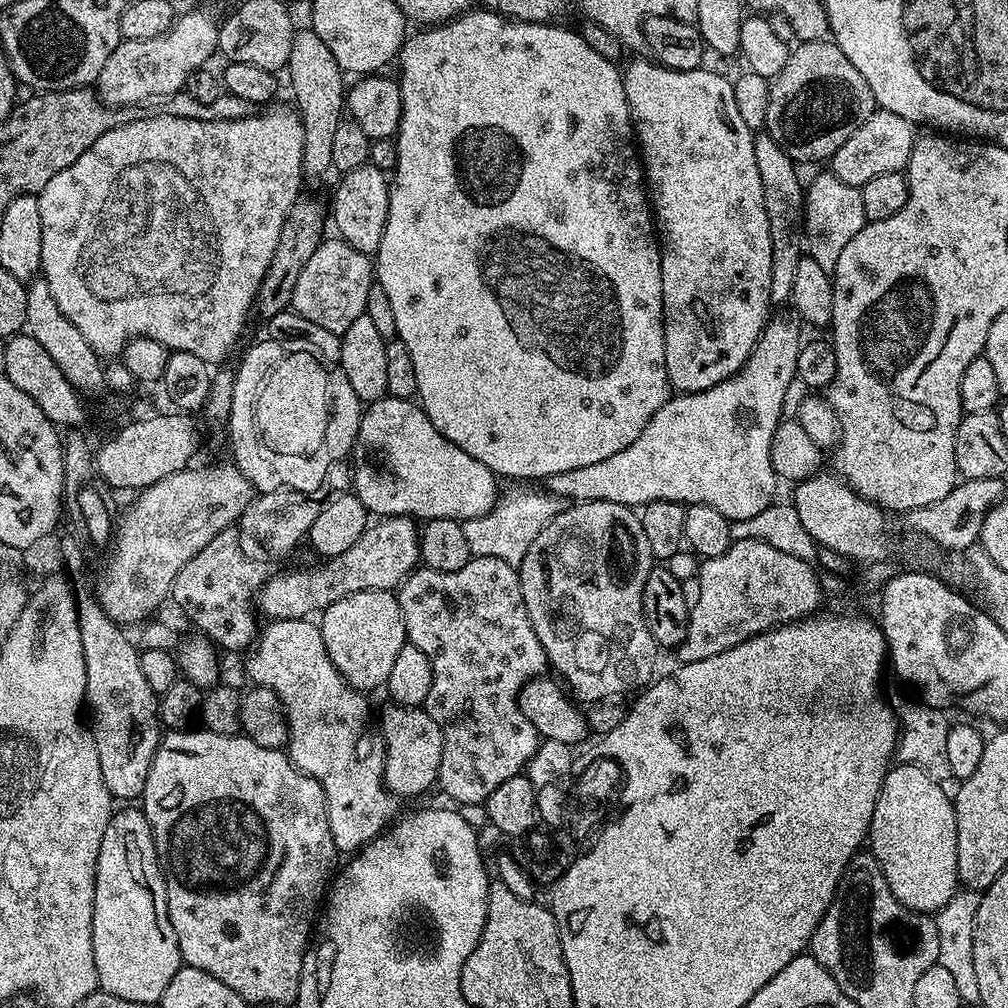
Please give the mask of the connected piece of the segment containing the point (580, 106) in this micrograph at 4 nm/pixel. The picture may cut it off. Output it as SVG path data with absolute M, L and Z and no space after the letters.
M469 10L469 11L467 11L467 12L465 12L465 13L464 13L464 15L463 15L463 16L458 16L458 17L456 17L456 19L455 19L455 20L450 20L450 21L447 21L447 22L445 22L445 23L442 23L442 24L438 24L438 25L435 25L435 26L428 26L428 27L425 27L425 28L424 28L424 29L423 29L423 30L420 30L420 31L417 31L417 32L420 32L420 33L418 33L418 34L417 34L417 36L412 36L412 35L409 35L409 36L408 36L408 37L407 37L407 39L405 39L405 42L404 42L404 47L403 47L403 48L401 48L401 49L400 49L400 54L399 54L399 57L398 57L398 65L399 65L399 64L400 64L400 76L399 76L399 75L398 75L398 83L399 83L399 86L400 86L400 93L401 93L401 94L402 94L402 122L401 122L401 123L400 123L400 125L399 125L399 126L398 126L398 130L397 130L397 131L396 131L396 134L395 134L395 137L394 137L394 139L395 139L395 141L396 141L396 149L397 149L397 150L398 150L398 162L397 162L397 163L396 163L396 168L395 168L395 170L393 170L393 171L392 171L392 173L390 173L390 183L389 183L389 185L388 185L388 193L389 193L389 194L390 194L390 210L389 210L389 211L388 211L388 213L387 213L387 214L386 214L386 230L382 230L382 242L381 242L381 243L380 243L380 245L379 245L379 246L378 246L378 250L377 250L377 251L376 251L376 252L375 252L375 253L374 253L374 280L375 280L375 283L377 283L377 284L380 284L380 285L381 285L381 286L382 286L382 290L386 290L386 298L390 298L390 307L392 307L392 309L393 309L393 310L394 310L394 326L395 326L395 327L396 327L396 335L397 335L397 337L398 337L398 338L399 338L399 339L400 339L400 340L401 340L401 342L403 342L403 344L404 344L404 345L405 345L405 346L406 346L406 350L410 350L410 362L414 362L414 374L415 374L415 375L416 375L416 377L417 377L417 378L418 378L418 390L417 390L417 391L416 391L416 396L417 396L417 397L418 397L418 403L419 403L419 405L420 405L420 407L421 407L421 408L423 408L423 410L424 410L424 413L425 413L425 414L426 414L426 418L430 418L430 422L434 422L434 430L438 430L438 434L442 434L442 435L443 435L443 436L445 436L445 437L446 437L446 438L450 438L450 442L454 442L454 446L458 446L458 447L459 447L459 448L461 448L461 449L462 449L462 450L466 450L466 454L470 454L470 458L478 458L478 462L482 462L482 466L486 466L486 467L487 467L487 468L489 468L489 469L490 469L490 471L491 471L491 472L494 472L494 473L496 473L496 475L497 475L497 477L500 477L500 478L504 478L504 476L509 476L509 478L510 478L510 479L512 479L512 482L536 482L536 479L538 479L538 478L539 478L539 476L541 476L541 478L547 478L547 477L550 477L550 476L553 476L553 475L554 475L554 474L562 474L562 473L563 473L563 472L569 472L569 471L570 471L570 470L578 470L578 466L594 466L594 462L602 462L602 461L603 461L603 460L605 460L605 459L606 459L606 458L610 458L610 454L618 454L618 450L626 450L626 446L630 446L630 445L631 445L631 444L632 444L632 443L633 443L633 442L634 442L634 438L638 438L638 434L642 434L642 430L646 430L646 422L650 422L650 418L654 418L654 414L658 414L658 410L659 410L659 409L660 409L660 408L661 408L661 407L662 407L662 405L664 405L664 403L665 403L665 402L667 402L667 400L669 400L669 399L670 399L670 385L669 385L669 382L668 382L668 375L667 375L667 374L666 374L666 346L665 346L665 345L664 345L664 307L663 307L663 306L662 306L662 270L661 270L661 269L660 269L660 246L659 246L659 243L658 243L658 233L657 233L657 231L656 231L656 229L655 229L655 227L654 227L654 217L653 217L653 215L652 215L652 209L651 209L651 207L650 207L650 196L649 196L649 193L648 193L648 192L647 192L647 191L646 191L646 181L645 181L645 178L644 178L644 170L643 170L643 167L642 167L642 161L641 161L641 159L640 159L640 157L639 157L639 155L638 155L638 148L637 148L637 145L636 145L636 144L635 144L635 143L634 143L634 125L633 125L633 122L632 122L632 115L631 115L631 114L629 114L629 113L628 113L628 103L627 103L627 102L626 102L626 90L625 90L625 89L624 89L624 78L623 78L623 75L622 75L622 72L621 72L621 69L620 69L620 68L619 68L619 67L618 67L618 68L617 68L617 69L616 69L616 67L617 67L617 65L616 65L616 64L615 64L615 63L613 63L613 61L610 61L610 60L607 60L607 59L606 59L606 58L602 58L602 54L598 54L598 50L594 50L594 49L593 49L593 48L592 48L592 47L590 47L590 45L589 45L589 44L587 44L587 42L585 42L585 41L584 41L584 38L583 38L583 35L581 35L581 33L580 33L580 32L579 32L579 31L576 31L576 32L571 32L571 30L570 30L570 29L568 29L568 28L555 28L555 27L556 27L556 26L557 26L557 25L556 25L556 24L555 24L555 23L552 23L552 22L549 22L549 23L547 23L547 24L528 24L528 23L527 23L527 22L526 22L526 21L525 21L525 20L509 20L509 19L508 19L508 17L507 17L507 16L499 16L499 15L498 15L498 14L497 14L497 12L489 12L489 11L487 11L487 10Z

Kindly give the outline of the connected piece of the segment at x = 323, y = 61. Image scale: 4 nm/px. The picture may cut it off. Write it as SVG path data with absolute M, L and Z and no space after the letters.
M297 31L290 46L290 58L286 69L288 80L292 83L292 96L296 99L295 107L302 122L304 141L302 142L303 179L316 180L332 168L330 158L334 134L338 131L340 121L346 116L346 80L345 72L334 62L334 54L318 38L314 31Z

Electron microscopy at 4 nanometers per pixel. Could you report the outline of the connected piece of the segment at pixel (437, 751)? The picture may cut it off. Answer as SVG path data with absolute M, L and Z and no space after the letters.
M388 706L382 716L384 733L384 785L397 798L420 796L440 778L444 739L442 730L423 707Z

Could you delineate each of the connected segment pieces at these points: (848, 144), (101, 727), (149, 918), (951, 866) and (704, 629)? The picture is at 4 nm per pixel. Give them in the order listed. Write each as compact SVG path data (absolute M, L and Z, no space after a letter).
M883 110L872 113L832 156L830 171L850 187L860 188L870 178L878 178L881 174L904 172L910 162L910 154L918 139L917 129L906 118L898 114L890 114Z
M91 591L88 592L79 593L76 613L80 619L82 650L86 662L84 699L87 711L92 711L90 731L98 750L98 766L102 766L102 782L106 782L106 790L117 801L136 802L143 797L146 774L150 774L150 762L154 762L154 754L162 739L158 696L150 690L150 685L146 683L146 678L142 674L138 648L128 641L127 634L116 625L119 623L100 605L99 599Z
M124 806L121 810L113 811L110 822L106 826L106 834L102 834L102 850L98 850L98 866L96 867L96 881L94 882L94 914L92 915L92 941L94 942L94 966L98 970L99 987L103 991L114 994L118 998L126 998L126 1002L146 1002L149 1006L159 1005L162 994L166 994L166 986L170 986L170 978L178 974L182 967L178 938L174 934L174 926L170 926L168 913L168 891L164 881L164 870L160 866L160 859L156 853L156 843L152 831L143 811L136 806Z
M897 763L889 767L878 802L874 806L872 826L868 830L870 851L880 863L882 874L898 902L912 912L935 914L958 891L958 830L953 797L944 793L945 785L913 764Z
M762 541L733 542L720 556L710 556L703 561L700 568L700 597L691 601L688 610L686 638L674 650L674 656L680 664L702 662L702 658L714 658L714 654L722 654L722 650L730 650L730 646L738 646L759 632L769 632L781 624L790 624L794 620L803 620L817 611L820 599L826 593L822 587L821 577L816 577L815 567L811 563L784 554L774 546Z

